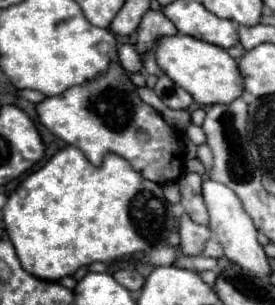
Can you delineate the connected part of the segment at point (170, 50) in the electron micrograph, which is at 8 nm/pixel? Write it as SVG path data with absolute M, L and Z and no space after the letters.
M174 34L174 36L164 36L156 42L154 48L156 62L158 66L200 106L212 106L212 104L228 104L234 102L244 94L244 86L240 82L240 70L236 70L236 60L220 46L208 44L204 40L184 36L184 34Z

